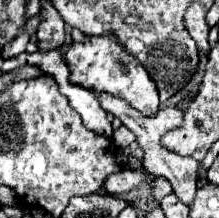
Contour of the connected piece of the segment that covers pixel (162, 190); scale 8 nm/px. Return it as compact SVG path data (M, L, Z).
M157 176L157 178L153 180L151 194L153 194L153 200L155 200L155 202L159 202L161 198L165 198L165 196L171 194L171 192L173 192L173 188L171 188L171 182L169 182L169 180L165 180L165 178L161 178L161 176Z

